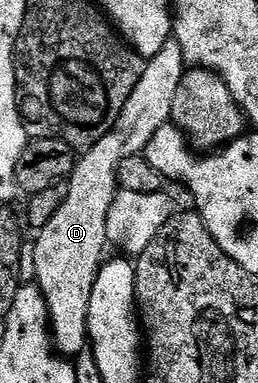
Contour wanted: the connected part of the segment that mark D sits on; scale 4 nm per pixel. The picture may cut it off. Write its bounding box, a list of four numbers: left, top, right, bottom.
[31,38,185,358]

